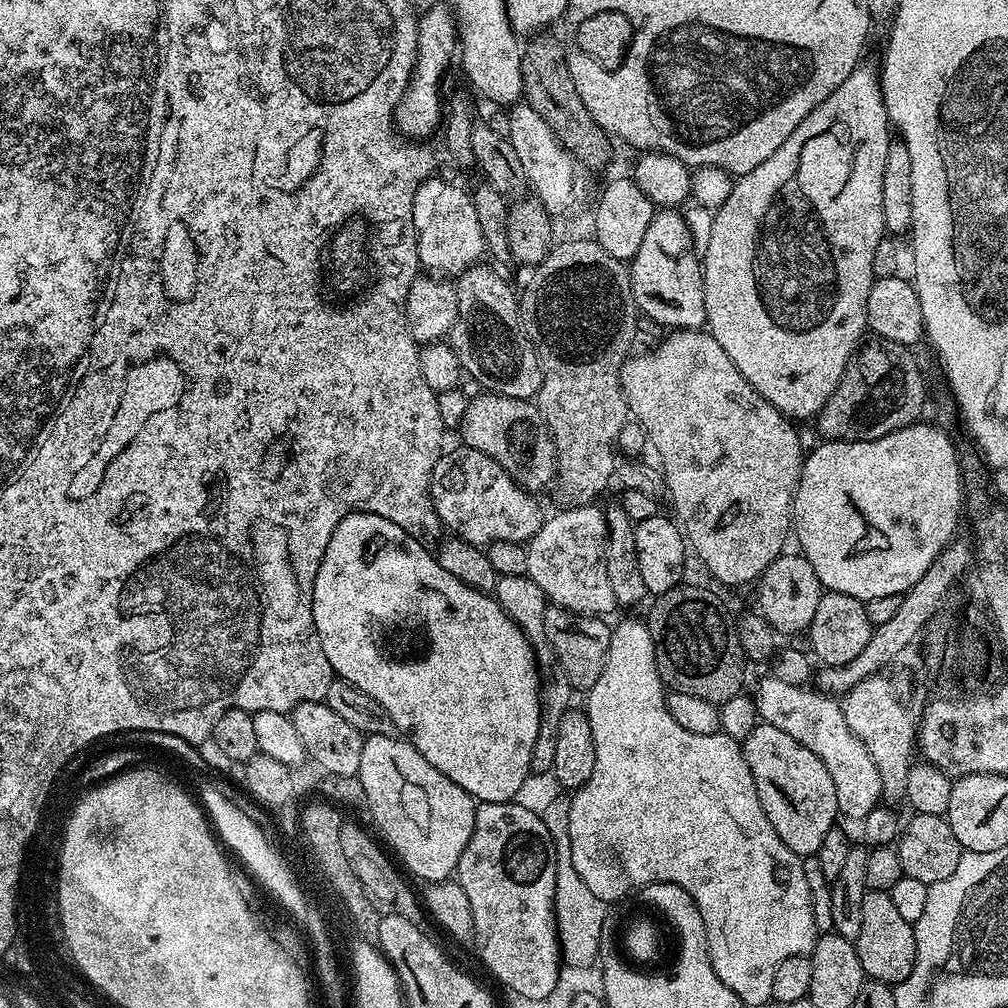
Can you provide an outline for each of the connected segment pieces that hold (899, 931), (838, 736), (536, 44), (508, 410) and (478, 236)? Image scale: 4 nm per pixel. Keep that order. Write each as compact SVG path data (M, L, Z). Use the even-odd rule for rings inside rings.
M867 891L862 898L862 930L855 940L858 962L869 980L877 980L893 986L911 976L916 961L916 929L906 922L886 892Z
M771 674L765 676L754 691L755 711L759 719L770 726L778 726L778 730L786 730L794 742L802 742L810 754L818 754L834 782L839 815L849 816L856 822L863 821L864 816L881 803L885 777L881 769L874 766L874 758L870 758L866 746L862 746L850 726L846 726L841 701L820 690L811 692L808 686L790 686L790 682L782 682Z
M548 34L533 37L533 41L525 45L521 55L525 103L534 107L542 118L546 118L547 124L554 130L564 148L577 160L590 168L602 166L612 154L613 141L608 133L594 122L593 115L579 97L570 64L567 64L564 58L566 52L563 45L544 35Z
M495 394L480 395L484 396L473 395L469 399L466 414L462 414L462 422L458 429L458 435L464 439L461 441L467 447L494 458L494 462L498 462L498 466L505 468L510 478L514 478L519 488L524 489L525 492L540 494L548 483L551 485L556 479L556 447L542 414L536 409L535 403L526 400Z
M436 179L422 182L414 194L412 225L416 227L416 255L429 273L456 278L473 264L481 263L486 233L478 226L471 195L448 180Z

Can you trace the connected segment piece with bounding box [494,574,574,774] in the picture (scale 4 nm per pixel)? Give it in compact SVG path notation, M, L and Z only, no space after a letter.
M527 574L523 576L497 576L496 601L506 610L506 614L524 632L525 638L532 643L532 650L536 654L536 667L540 677L540 725L538 726L538 738L534 742L534 754L532 755L532 772L551 773L554 762L554 742L558 738L558 722L570 711L568 704L574 695L572 683L566 678L562 666L556 660L554 650L546 638L546 610L550 607L550 601L544 595L542 586L534 582Z

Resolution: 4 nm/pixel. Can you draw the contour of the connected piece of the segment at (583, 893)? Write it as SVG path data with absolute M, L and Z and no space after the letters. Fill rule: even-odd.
M552 800L542 808L544 825L556 851L556 873L554 874L554 910L556 911L556 935L560 938L560 955L563 963L572 968L595 965L600 954L600 935L605 932L609 905L596 897L586 882L578 878L574 862L570 858L570 806L568 800Z

